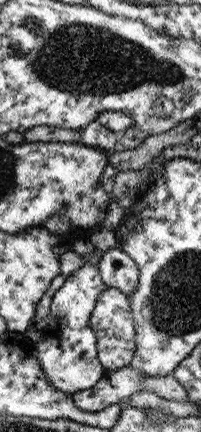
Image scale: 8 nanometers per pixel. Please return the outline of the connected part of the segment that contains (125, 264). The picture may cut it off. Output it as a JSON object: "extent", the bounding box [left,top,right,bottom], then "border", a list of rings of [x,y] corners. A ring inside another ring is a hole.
{"extent":[98,246,139,297],"border":[[[119,246],[106,250],[98,265],[102,281],[108,288],[119,289],[129,297],[132,295],[138,283],[139,268],[125,251]]]}

